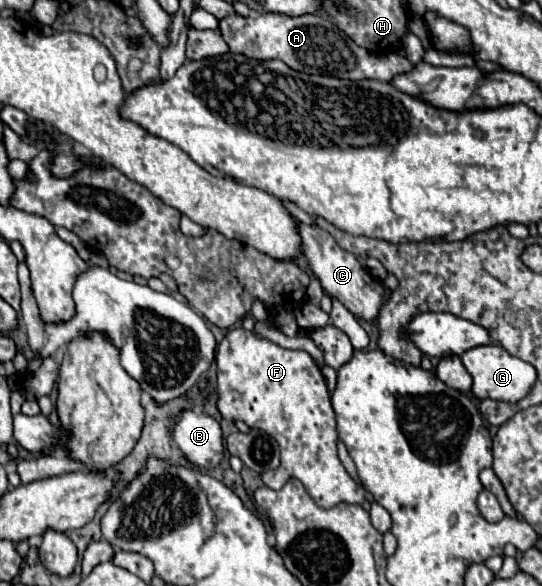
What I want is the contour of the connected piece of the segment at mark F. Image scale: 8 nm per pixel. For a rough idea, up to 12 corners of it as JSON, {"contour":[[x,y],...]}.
{"contour":[[235,328],[217,408],[267,432],[279,490],[321,508],[365,502],[337,456],[331,396],[307,352]]}

